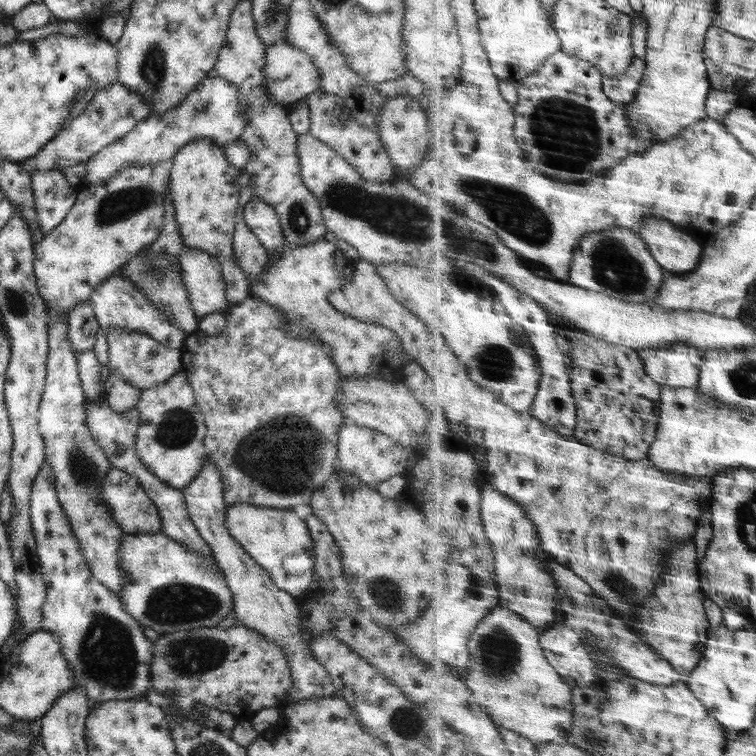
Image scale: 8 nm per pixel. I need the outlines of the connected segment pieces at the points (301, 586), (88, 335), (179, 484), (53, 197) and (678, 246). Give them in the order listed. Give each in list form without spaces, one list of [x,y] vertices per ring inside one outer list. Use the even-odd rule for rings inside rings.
[[[246,502],[231,504],[226,511],[226,526],[231,538],[270,575],[278,588],[300,597],[314,577],[314,545],[307,524],[294,509],[262,507]],[[300,554],[300,572],[286,572],[284,558]]]
[[[90,302],[76,304],[70,310],[66,322],[67,336],[72,350],[76,354],[86,352],[86,350],[93,350],[94,344],[96,344],[99,323],[95,318],[92,304]]]
[[[182,370],[166,384],[140,392],[135,409],[140,412],[140,425],[136,433],[136,454],[159,480],[175,489],[184,489],[200,473],[206,460],[204,437],[207,428],[196,406],[195,397]]]
[[[44,170],[30,176],[40,232],[46,235],[70,212],[78,198],[79,184],[72,185],[60,170]]]
[[[652,214],[644,219],[641,235],[654,259],[670,274],[687,275],[695,272],[705,252],[694,234],[665,216]]]

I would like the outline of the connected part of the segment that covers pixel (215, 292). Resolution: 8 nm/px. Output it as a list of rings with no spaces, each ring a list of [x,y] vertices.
[[[184,246],[180,252],[180,262],[180,273],[199,320],[229,306],[218,259],[204,250]]]

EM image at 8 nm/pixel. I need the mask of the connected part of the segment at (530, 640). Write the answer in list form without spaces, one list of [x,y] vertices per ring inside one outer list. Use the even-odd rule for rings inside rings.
[[[498,606],[482,620],[480,628],[470,638],[472,670],[466,684],[474,691],[478,701],[489,711],[494,722],[533,740],[537,746],[548,742],[563,742],[574,729],[574,689],[548,660],[541,643],[538,627],[526,622],[526,617],[510,607]]]

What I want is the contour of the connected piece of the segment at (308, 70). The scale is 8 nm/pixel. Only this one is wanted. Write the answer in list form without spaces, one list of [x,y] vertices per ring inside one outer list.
[[[276,42],[265,45],[264,82],[266,82],[266,98],[270,98],[274,104],[288,105],[298,101],[304,101],[309,94],[320,88],[320,74],[312,60],[292,44]]]

